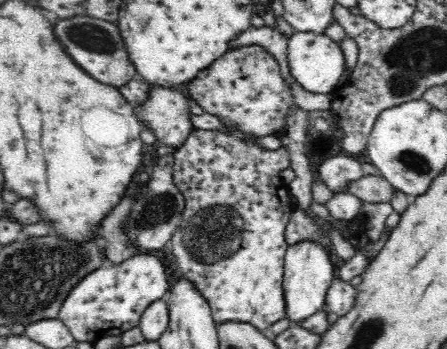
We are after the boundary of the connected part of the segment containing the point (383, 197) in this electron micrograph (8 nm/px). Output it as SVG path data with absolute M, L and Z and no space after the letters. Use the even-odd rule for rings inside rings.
M364 175L347 187L349 193L367 203L391 203L398 189L383 175Z

